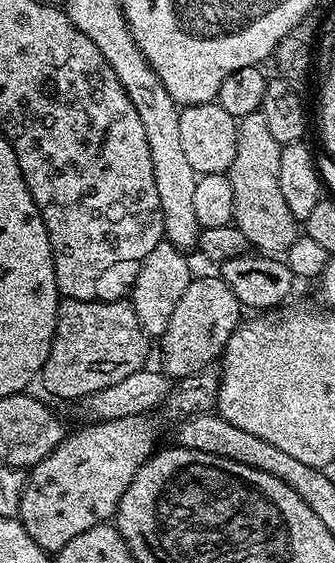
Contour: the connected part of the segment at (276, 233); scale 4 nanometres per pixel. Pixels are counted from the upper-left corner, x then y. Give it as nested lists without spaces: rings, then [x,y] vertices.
[[[262,109],[238,119],[237,154],[226,176],[233,184],[233,225],[245,236],[248,247],[260,254],[283,256],[301,236],[300,223],[295,221],[289,204],[281,192],[278,175],[281,173],[283,147],[273,140],[273,132],[266,122]]]

